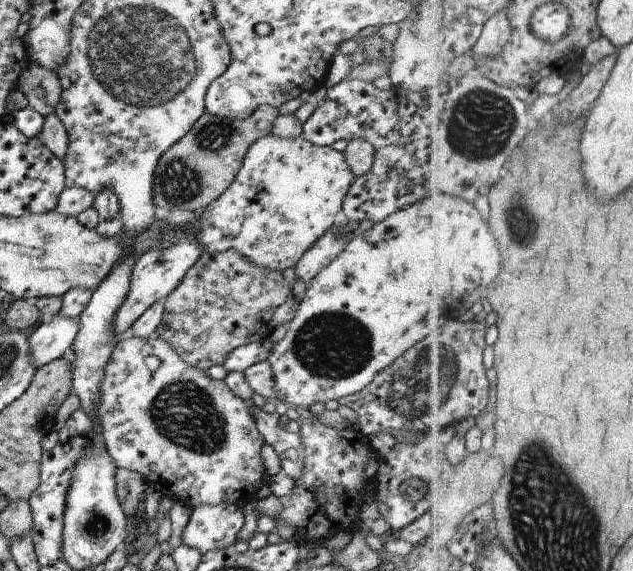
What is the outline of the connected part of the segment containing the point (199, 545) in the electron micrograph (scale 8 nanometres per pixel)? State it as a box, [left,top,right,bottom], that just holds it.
[180,504,244,554]

